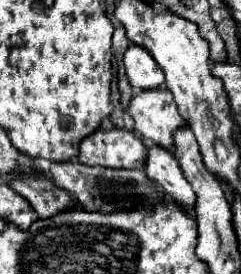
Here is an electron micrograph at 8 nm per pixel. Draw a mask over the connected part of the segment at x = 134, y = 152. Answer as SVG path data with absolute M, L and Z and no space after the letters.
M96 129L80 141L78 161L98 167L142 167L146 161L146 145L126 129Z

